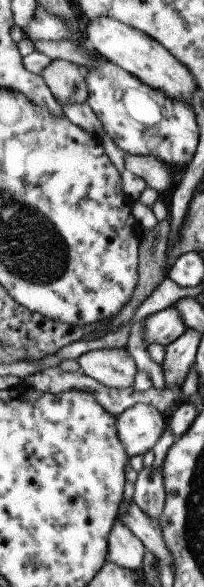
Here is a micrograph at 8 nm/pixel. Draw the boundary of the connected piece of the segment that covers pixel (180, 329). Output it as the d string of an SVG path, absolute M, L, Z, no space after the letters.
M169 306L146 317L142 332L143 342L146 347L152 343L167 347L176 342L188 330L180 310Z

